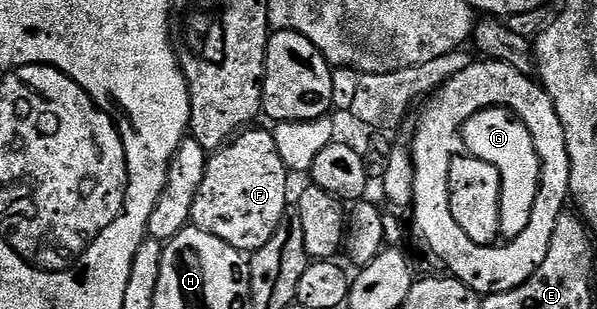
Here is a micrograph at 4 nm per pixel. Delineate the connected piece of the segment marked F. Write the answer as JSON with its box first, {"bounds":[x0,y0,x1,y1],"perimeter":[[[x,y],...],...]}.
{"bounds":[192,127,291,254],"perimeter":[[[251,127],[235,136],[226,147],[218,149],[207,159],[204,182],[200,182],[200,194],[196,194],[196,202],[192,202],[193,227],[228,242],[228,246],[232,246],[237,252],[243,254],[259,252],[264,242],[272,238],[278,223],[288,212],[286,191],[290,188],[289,178],[291,177],[276,150],[273,131],[266,129],[265,132],[264,129],[258,127]]]}

